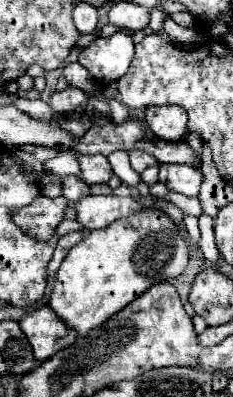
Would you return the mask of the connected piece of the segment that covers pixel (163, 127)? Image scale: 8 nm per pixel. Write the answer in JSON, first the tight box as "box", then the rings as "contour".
{"box":[146,106,186,140],"contour":[[[148,106],[146,108],[148,128],[162,140],[182,140],[186,136],[186,110],[180,106]]]}

